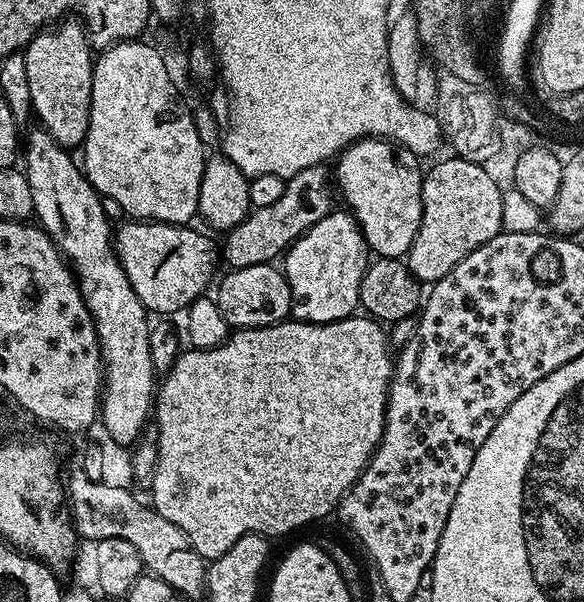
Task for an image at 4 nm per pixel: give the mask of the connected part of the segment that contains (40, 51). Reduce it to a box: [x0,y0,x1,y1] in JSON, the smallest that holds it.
[23,19,94,147]

